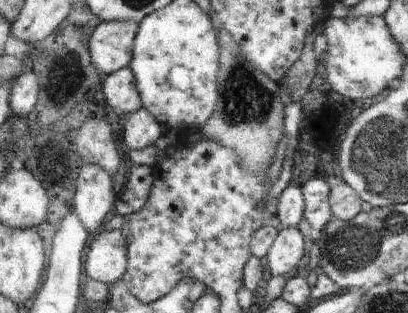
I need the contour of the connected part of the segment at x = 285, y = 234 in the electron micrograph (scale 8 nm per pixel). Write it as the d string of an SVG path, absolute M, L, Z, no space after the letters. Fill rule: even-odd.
M283 227L278 229L277 235L275 235L269 251L265 256L265 270L267 276L285 275L295 271L303 251L303 241L301 241L301 235L299 230L295 227Z

